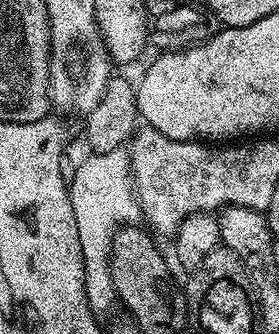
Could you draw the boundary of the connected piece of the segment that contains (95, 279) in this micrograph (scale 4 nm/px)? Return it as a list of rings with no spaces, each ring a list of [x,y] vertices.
[[[127,148],[92,153],[73,171],[68,187],[74,207],[74,223],[78,223],[78,243],[82,243],[82,263],[86,299],[97,315],[117,308],[118,298],[112,278],[112,244],[121,227],[135,225],[141,220],[140,201],[132,184],[132,158]]]

